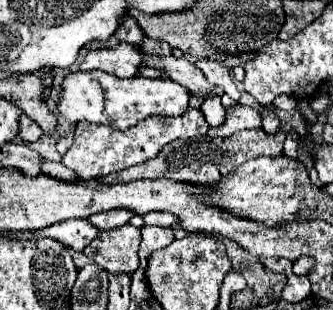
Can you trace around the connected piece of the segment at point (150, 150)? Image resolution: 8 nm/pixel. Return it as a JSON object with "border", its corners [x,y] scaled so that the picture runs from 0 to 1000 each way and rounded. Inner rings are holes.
{"border":[[[562,352],[538,377],[453,371],[381,423],[345,423],[339,410],[321,410],[321,403],[279,403],[261,390],[237,390],[225,423],[225,461],[189,500],[183,526],[219,545],[225,565],[237,565],[243,577],[309,571],[339,552],[363,552],[363,545],[435,526],[459,513],[502,461],[526,448],[574,448],[586,435],[616,435],[622,416],[628,416],[628,397],[616,390],[616,371],[604,352]]]}

